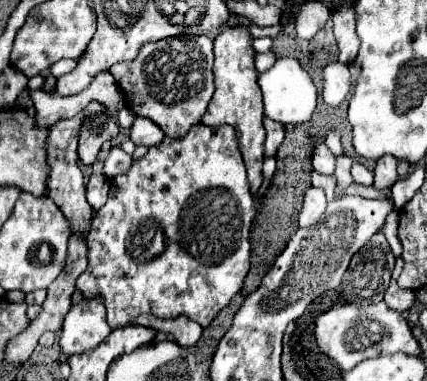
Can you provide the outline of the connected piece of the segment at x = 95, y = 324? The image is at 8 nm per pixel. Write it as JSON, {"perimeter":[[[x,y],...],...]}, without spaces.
{"perimeter":[[[83,299],[79,305],[71,307],[71,311],[67,313],[67,317],[63,321],[63,333],[59,339],[61,353],[69,359],[71,355],[79,355],[89,349],[95,349],[109,333],[111,333],[111,327],[107,325],[107,319],[105,319],[103,301],[101,299]]]}

